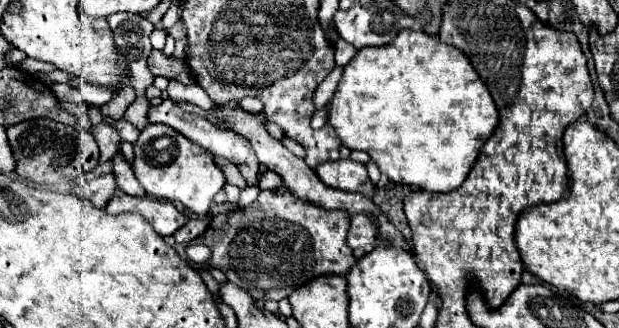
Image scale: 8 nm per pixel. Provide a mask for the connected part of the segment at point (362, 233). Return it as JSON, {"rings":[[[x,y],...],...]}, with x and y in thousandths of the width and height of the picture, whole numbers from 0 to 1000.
{"rings":[[[578,655],[578,668],[565,668],[559,741],[565,759],[575,753],[585,753],[588,765],[604,759],[604,692],[598,692],[598,668],[591,668],[591,655]]]}

